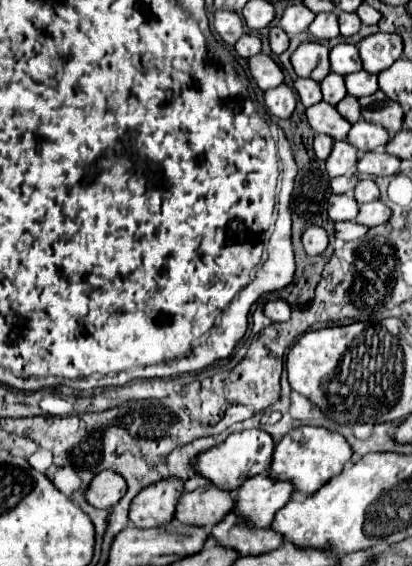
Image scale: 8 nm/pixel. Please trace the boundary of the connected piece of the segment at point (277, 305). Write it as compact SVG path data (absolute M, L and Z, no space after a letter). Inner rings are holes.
M269 300L263 306L263 314L271 320L271 322L287 322L291 316L291 308L285 300Z

